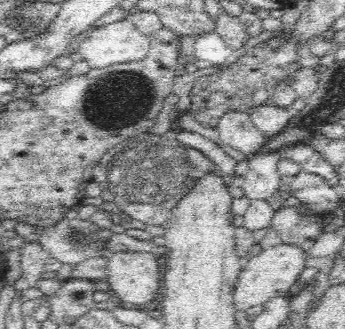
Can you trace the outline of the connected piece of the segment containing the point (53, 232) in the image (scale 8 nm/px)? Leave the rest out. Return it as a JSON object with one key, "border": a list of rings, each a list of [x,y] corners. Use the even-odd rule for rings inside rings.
{"border":[[[63,218],[40,233],[39,243],[62,265],[76,267],[87,259],[106,257],[107,243],[114,228],[103,228],[91,221]]]}

